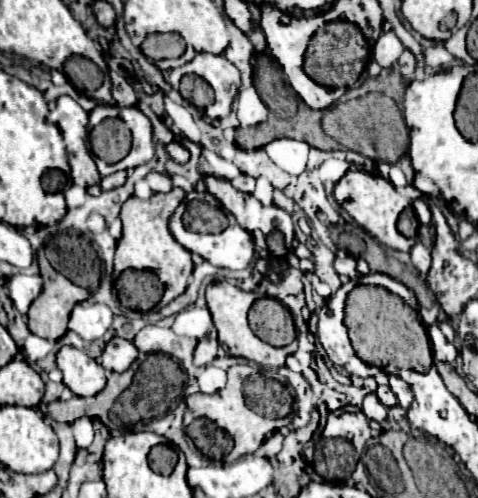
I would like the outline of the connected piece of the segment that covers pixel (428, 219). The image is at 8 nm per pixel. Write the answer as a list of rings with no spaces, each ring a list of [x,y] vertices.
[[[419,198],[413,201],[412,206],[415,209],[419,222],[423,225],[429,226],[432,222],[432,214],[427,202],[425,202],[423,198]]]

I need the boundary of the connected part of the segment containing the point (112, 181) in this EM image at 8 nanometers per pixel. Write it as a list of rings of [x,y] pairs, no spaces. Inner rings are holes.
[[[114,172],[110,176],[104,176],[100,182],[102,190],[114,190],[126,182],[126,172]]]

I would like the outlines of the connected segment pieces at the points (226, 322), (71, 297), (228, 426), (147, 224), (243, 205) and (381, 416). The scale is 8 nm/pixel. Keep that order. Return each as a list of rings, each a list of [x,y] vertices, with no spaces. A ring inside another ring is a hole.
[[[220,280],[220,282],[212,282],[208,288],[206,288],[206,302],[208,302],[208,308],[212,312],[212,320],[214,320],[214,326],[218,330],[218,342],[220,346],[230,354],[230,356],[240,356],[240,358],[246,358],[246,360],[252,360],[256,364],[262,364],[266,366],[268,364],[268,354],[272,350],[270,344],[262,342],[248,326],[248,310],[250,306],[258,300],[258,294],[256,292],[244,292],[232,284],[228,284],[226,280]]]
[[[38,252],[38,266],[40,266],[40,276],[44,278],[44,290],[42,294],[34,300],[34,304],[30,306],[28,310],[28,328],[32,334],[40,336],[40,338],[46,338],[46,340],[60,340],[64,334],[66,334],[66,328],[68,328],[68,318],[70,318],[70,312],[72,308],[90,298],[90,292],[86,288],[80,288],[76,284],[72,284],[66,276],[62,276],[60,272],[56,272],[50,262],[46,260],[44,252]]]
[[[232,366],[228,370],[228,384],[214,396],[208,394],[192,394],[190,398],[185,399],[186,412],[184,415],[183,425],[186,428],[194,419],[207,418],[216,422],[222,430],[226,430],[232,438],[234,438],[234,450],[226,456],[226,462],[234,462],[240,456],[246,454],[254,454],[258,450],[258,446],[264,442],[264,438],[268,434],[272,434],[274,430],[278,430],[282,424],[286,424],[284,420],[270,420],[264,416],[258,416],[256,412],[252,412],[246,402],[244,402],[244,394],[242,394],[242,376],[238,376],[238,366]]]
[[[172,188],[168,194],[154,194],[150,200],[138,200],[138,198],[128,198],[122,206],[120,220],[124,224],[124,234],[118,240],[116,248],[116,260],[114,260],[114,276],[118,278],[124,270],[152,270],[156,276],[165,284],[165,291],[161,301],[153,308],[153,311],[166,306],[174,298],[178,298],[182,292],[185,292],[188,286],[188,278],[192,274],[192,256],[190,252],[180,246],[170,228],[170,216],[178,208],[178,204],[186,198],[186,192],[182,188]]]
[[[206,176],[206,178],[204,178],[204,186],[206,186],[206,190],[222,204],[222,208],[228,210],[228,212],[232,212],[232,214],[236,216],[236,222],[238,222],[244,230],[248,230],[248,232],[252,234],[256,246],[266,248],[266,236],[276,230],[276,232],[282,232],[282,234],[286,236],[286,246],[290,248],[290,242],[294,240],[294,226],[292,226],[292,218],[290,218],[290,214],[288,214],[286,210],[282,210],[282,208],[278,208],[278,206],[262,206],[252,194],[238,192],[230,182],[226,182],[226,180],[222,180],[222,178]]]
[[[368,394],[368,396],[364,398],[362,412],[366,414],[366,418],[368,418],[368,420],[376,420],[376,422],[386,420],[386,416],[388,416],[386,406],[382,406],[382,402],[378,400],[378,396],[376,396],[376,394]]]

